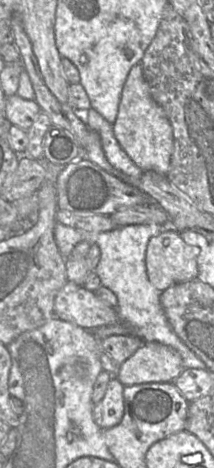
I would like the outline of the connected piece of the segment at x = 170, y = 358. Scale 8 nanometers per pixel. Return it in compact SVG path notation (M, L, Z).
M145 342L119 365L113 377L124 386L174 382L184 369L182 358L175 349L158 342Z

